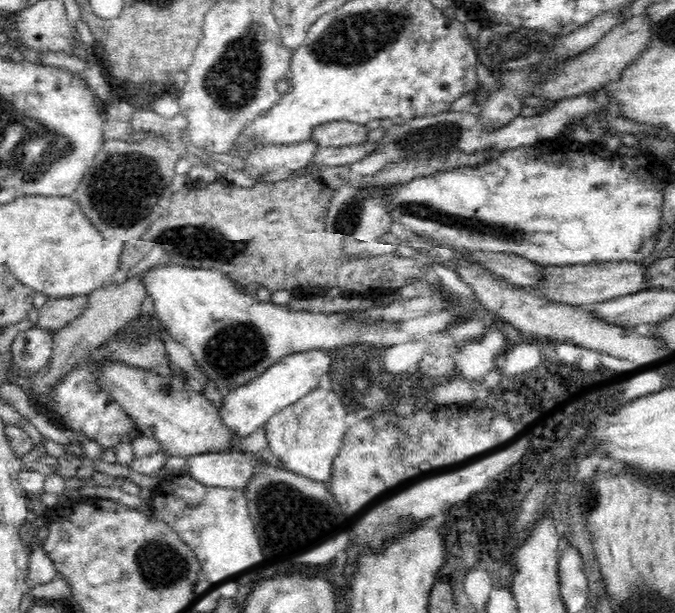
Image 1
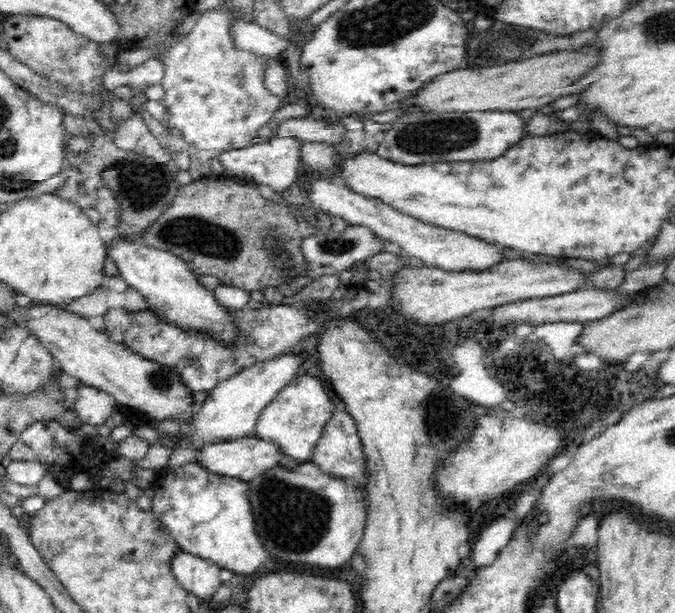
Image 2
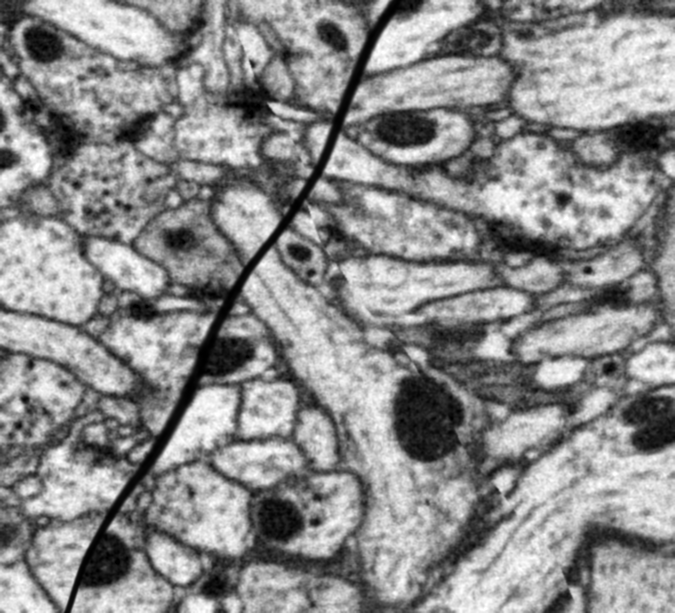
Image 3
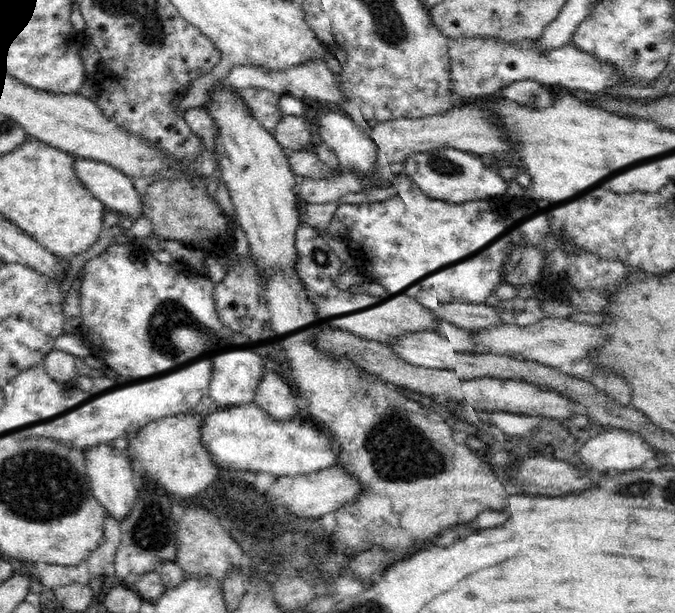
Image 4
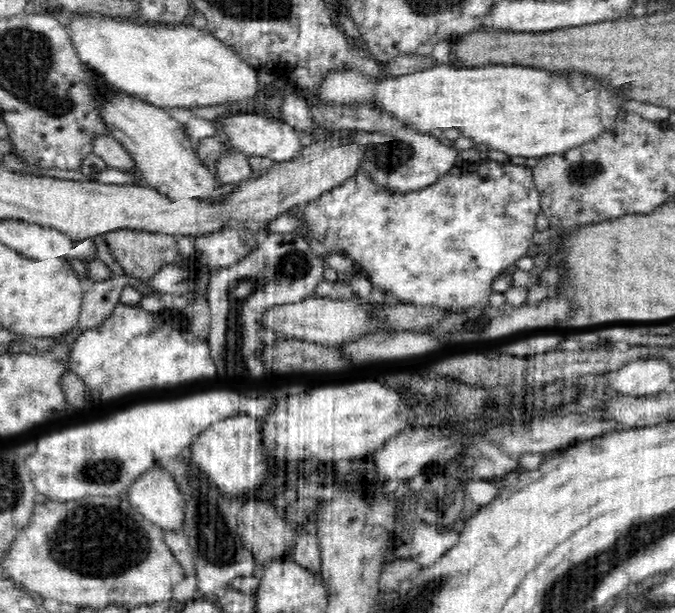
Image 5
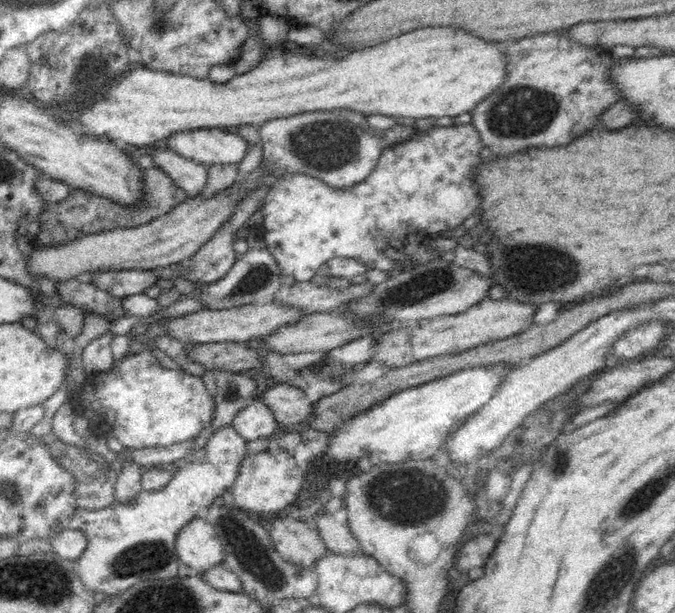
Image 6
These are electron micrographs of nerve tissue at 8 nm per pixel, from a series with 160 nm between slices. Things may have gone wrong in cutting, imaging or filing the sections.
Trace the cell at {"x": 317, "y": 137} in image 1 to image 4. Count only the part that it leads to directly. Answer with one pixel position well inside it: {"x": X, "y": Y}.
{"x": 292, "y": 132}

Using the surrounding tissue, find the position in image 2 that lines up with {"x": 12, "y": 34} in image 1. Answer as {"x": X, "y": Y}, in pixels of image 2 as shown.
{"x": 13, "y": 34}

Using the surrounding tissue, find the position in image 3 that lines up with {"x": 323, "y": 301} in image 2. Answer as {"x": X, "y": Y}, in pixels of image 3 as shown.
{"x": 309, "y": 304}

